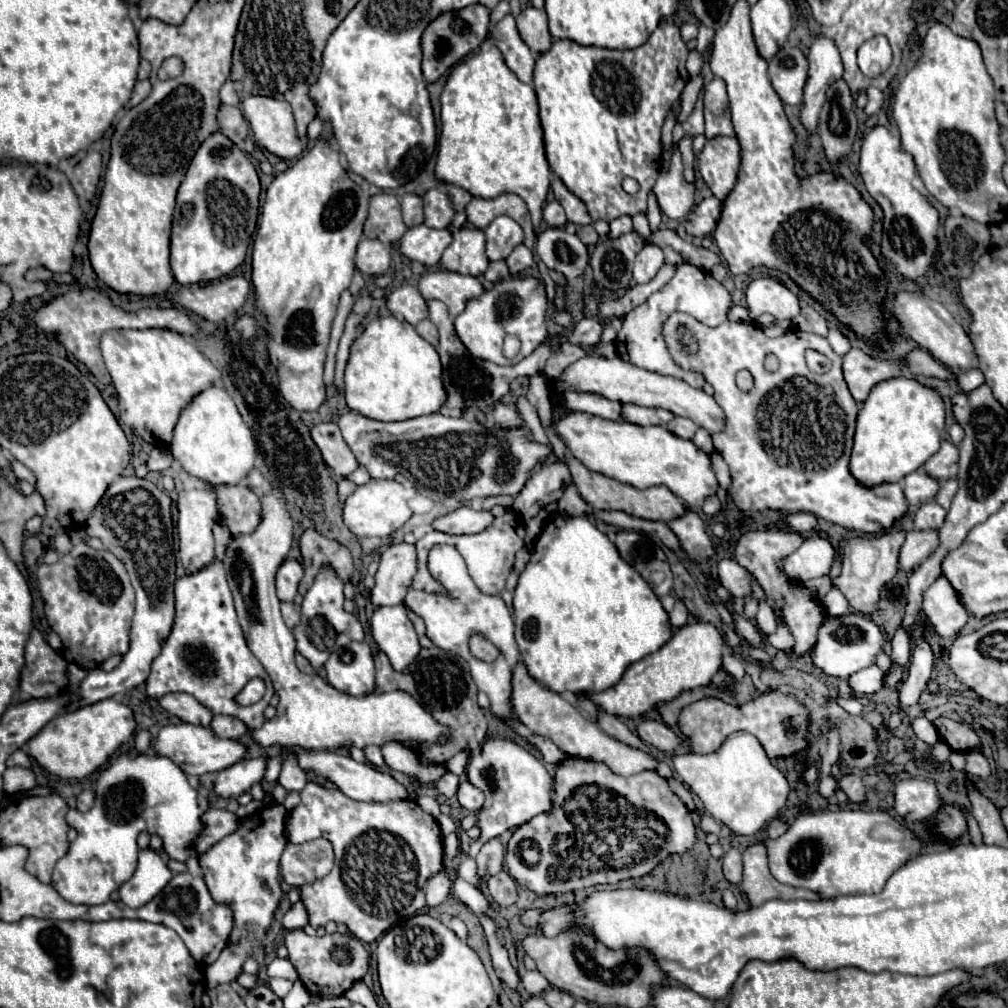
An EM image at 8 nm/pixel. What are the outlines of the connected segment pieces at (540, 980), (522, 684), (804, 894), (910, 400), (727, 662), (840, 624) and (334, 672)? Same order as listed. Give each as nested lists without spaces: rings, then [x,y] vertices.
[[[526,971],[522,977],[522,985],[528,995],[542,995],[544,991],[550,989],[548,979],[544,975],[540,975],[538,971]]]
[[[518,663],[514,667],[514,679],[512,679],[512,707],[518,719],[534,733],[550,737],[562,751],[566,751],[570,757],[582,757],[582,759],[598,759],[606,763],[614,773],[618,775],[636,775],[644,769],[658,769],[660,761],[648,751],[648,749],[636,749],[632,745],[626,745],[608,733],[600,731],[600,727],[586,719],[578,707],[574,707],[570,701],[562,699],[558,693],[550,691],[546,685],[538,683],[528,675],[528,669],[524,663]]]
[[[762,843],[746,847],[742,859],[744,859],[744,879],[740,887],[748,895],[752,907],[762,905],[768,899],[818,899],[818,895],[808,889],[798,889],[778,883],[770,875],[766,847]]]
[[[908,377],[880,381],[874,385],[858,413],[854,449],[850,457],[852,475],[862,485],[872,487],[886,481],[900,481],[904,475],[916,471],[938,451],[944,415],[944,401],[936,389]]]
[[[728,651],[722,655],[722,667],[726,669],[726,673],[730,673],[730,675],[736,677],[736,679],[744,677],[744,667],[742,667],[742,663],[740,663],[732,653],[728,653]]]
[[[848,613],[842,617],[828,617],[826,623],[818,629],[818,641],[814,645],[812,661],[826,675],[846,679],[852,673],[874,665],[878,653],[884,651],[884,645],[886,645],[886,637],[884,637],[882,629],[868,615]]]
[[[352,641],[346,651],[352,655],[352,661],[344,663],[342,657],[334,651],[326,661],[326,679],[328,683],[352,697],[368,695],[374,691],[374,661],[368,643]]]

